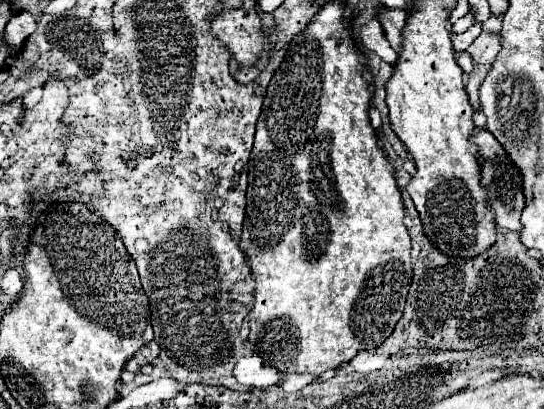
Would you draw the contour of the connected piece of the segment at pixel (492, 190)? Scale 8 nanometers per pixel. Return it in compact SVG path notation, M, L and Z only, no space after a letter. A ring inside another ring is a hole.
M481 127L473 129L471 141L477 143L479 147L479 161L481 161L481 185L487 191L487 205L489 209L493 209L497 227L503 229L511 229L511 231L521 231L521 211L525 207L525 195L521 191L521 171L513 165L513 161L509 161L509 155L505 153L503 145L487 131Z

